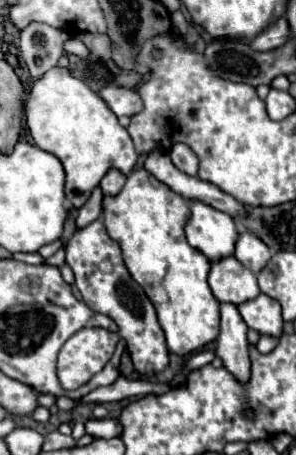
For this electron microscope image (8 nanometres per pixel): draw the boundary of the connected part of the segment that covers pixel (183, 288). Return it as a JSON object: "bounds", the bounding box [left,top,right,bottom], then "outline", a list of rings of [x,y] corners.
{"bounds":[101,169,219,357],"outline":[[[135,169],[127,175],[123,189],[115,197],[103,195],[101,207],[103,207],[103,213],[101,213],[103,223],[109,237],[121,245],[123,259],[129,273],[143,287],[145,295],[149,297],[149,301],[153,303],[157,311],[159,323],[165,331],[165,341],[169,351],[183,357],[213,343],[219,335],[219,301],[215,299],[207,283],[211,261],[201,251],[191,247],[185,239],[183,227],[187,221],[187,201],[179,193],[171,191],[165,183],[155,179],[149,171]]]}

